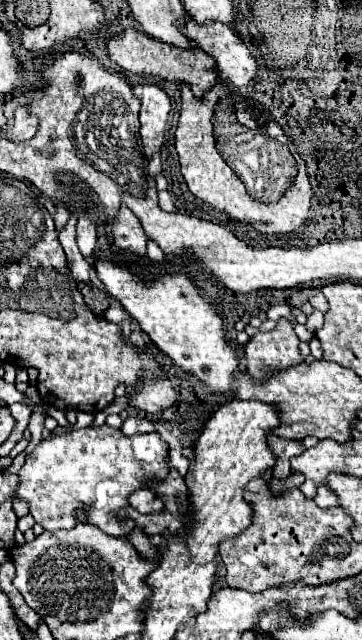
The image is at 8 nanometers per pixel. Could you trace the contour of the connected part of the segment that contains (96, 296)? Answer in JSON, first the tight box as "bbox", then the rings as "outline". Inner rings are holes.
{"bbox":[78,283,110,315],"outline":[[[78,283],[78,289],[80,289],[86,305],[92,307],[92,311],[96,315],[102,315],[106,311],[106,307],[110,305],[110,297],[104,291],[100,291],[94,283]]]}

